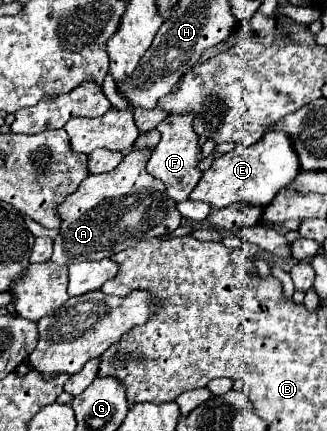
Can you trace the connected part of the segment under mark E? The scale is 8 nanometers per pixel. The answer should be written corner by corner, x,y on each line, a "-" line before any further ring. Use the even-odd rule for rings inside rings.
269,130
257,144
247,148
235,144
231,152
215,158
191,192
191,200
207,202
213,208
225,208
235,202
265,206
277,196
277,192
287,188
295,174
299,174
299,158
295,158
295,150
291,150
291,138
283,132

